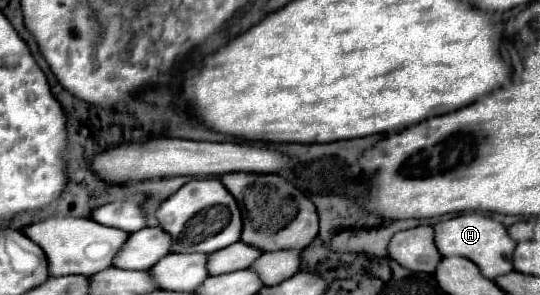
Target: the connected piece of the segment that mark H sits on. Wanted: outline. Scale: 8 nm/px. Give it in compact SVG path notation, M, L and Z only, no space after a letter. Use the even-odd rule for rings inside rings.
M479 211L473 213L463 213L459 217L441 221L435 225L435 245L439 247L443 257L467 257L475 261L481 269L481 273L489 279L501 277L503 273L513 271L513 251L517 247L517 241L509 235L507 227L489 215L483 215Z

